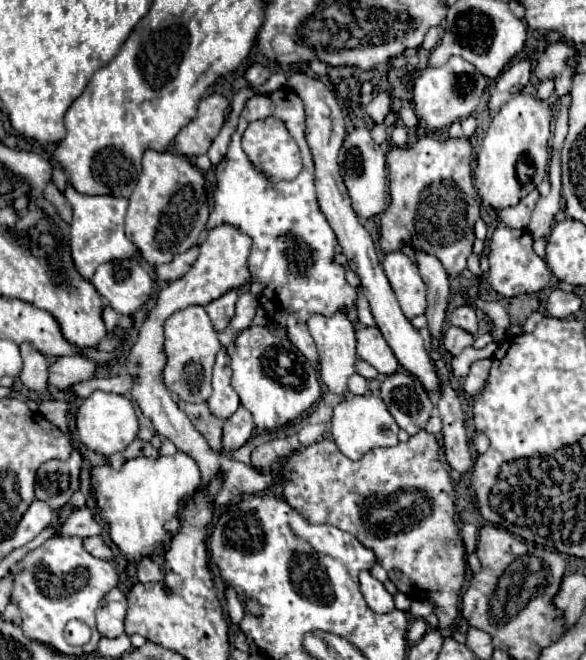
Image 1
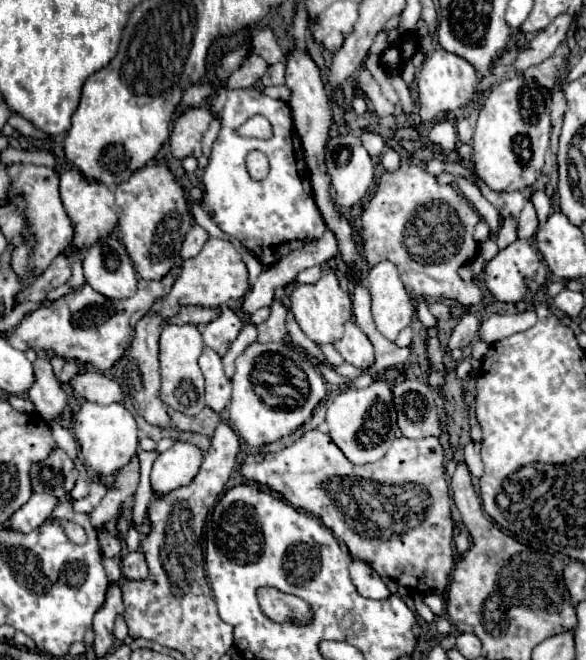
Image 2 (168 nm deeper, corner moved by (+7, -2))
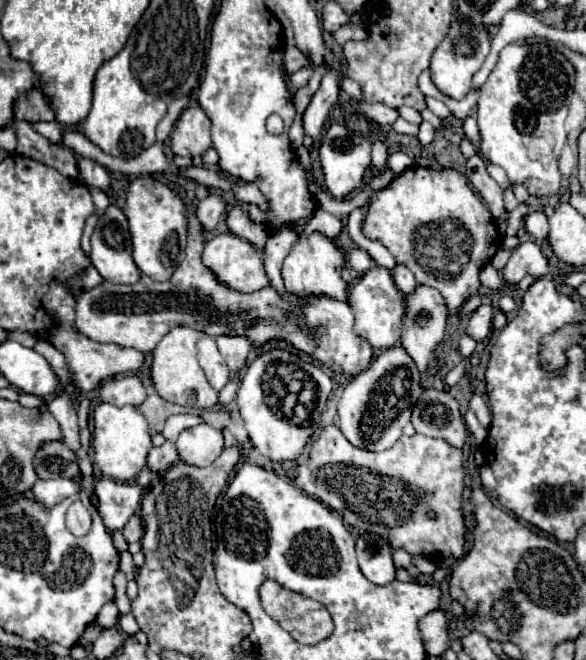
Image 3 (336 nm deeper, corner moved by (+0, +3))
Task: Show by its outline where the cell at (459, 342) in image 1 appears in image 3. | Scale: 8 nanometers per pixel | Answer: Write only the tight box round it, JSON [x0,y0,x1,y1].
[466,304,492,342]

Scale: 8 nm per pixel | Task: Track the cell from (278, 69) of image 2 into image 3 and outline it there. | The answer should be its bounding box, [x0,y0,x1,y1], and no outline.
[282,46,308,74]

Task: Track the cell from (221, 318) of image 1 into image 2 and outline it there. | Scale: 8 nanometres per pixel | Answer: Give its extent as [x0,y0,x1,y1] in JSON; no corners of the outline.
[203,307,243,357]

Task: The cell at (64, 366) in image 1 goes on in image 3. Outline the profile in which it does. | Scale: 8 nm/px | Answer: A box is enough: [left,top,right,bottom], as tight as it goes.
[100,376,148,406]

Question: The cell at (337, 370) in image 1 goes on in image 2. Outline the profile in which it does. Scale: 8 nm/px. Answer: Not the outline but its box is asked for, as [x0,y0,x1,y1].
[289,261,353,343]

